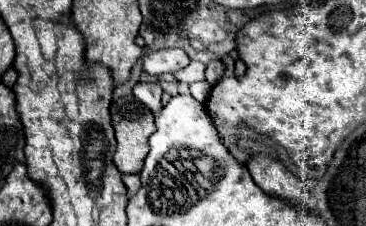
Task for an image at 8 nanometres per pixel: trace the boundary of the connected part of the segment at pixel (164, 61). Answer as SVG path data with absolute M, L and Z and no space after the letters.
M163 49L157 53L151 53L145 57L145 71L149 75L163 75L163 73L175 73L189 65L189 55L183 49Z

